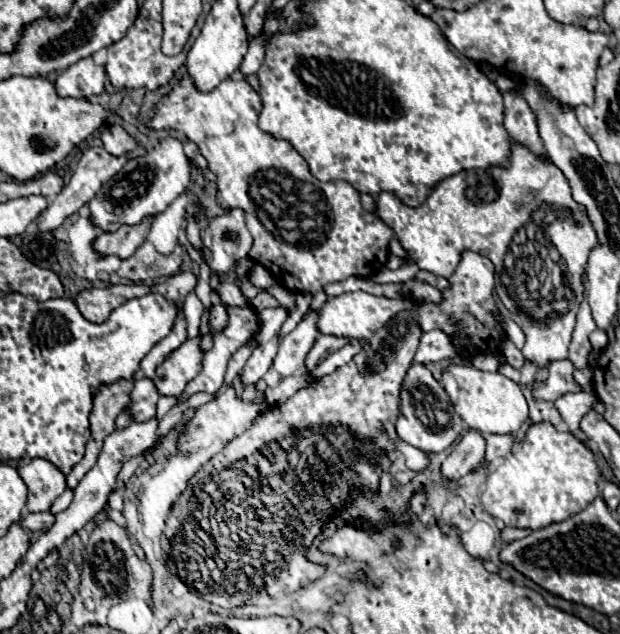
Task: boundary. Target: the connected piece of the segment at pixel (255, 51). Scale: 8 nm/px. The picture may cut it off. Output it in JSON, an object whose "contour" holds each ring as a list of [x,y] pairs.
{"contour":[[[256,33],[250,41],[250,47],[248,47],[248,53],[240,65],[240,71],[244,75],[252,75],[252,73],[258,73],[262,61],[264,61],[264,51],[266,51],[266,35],[264,33]]]}

